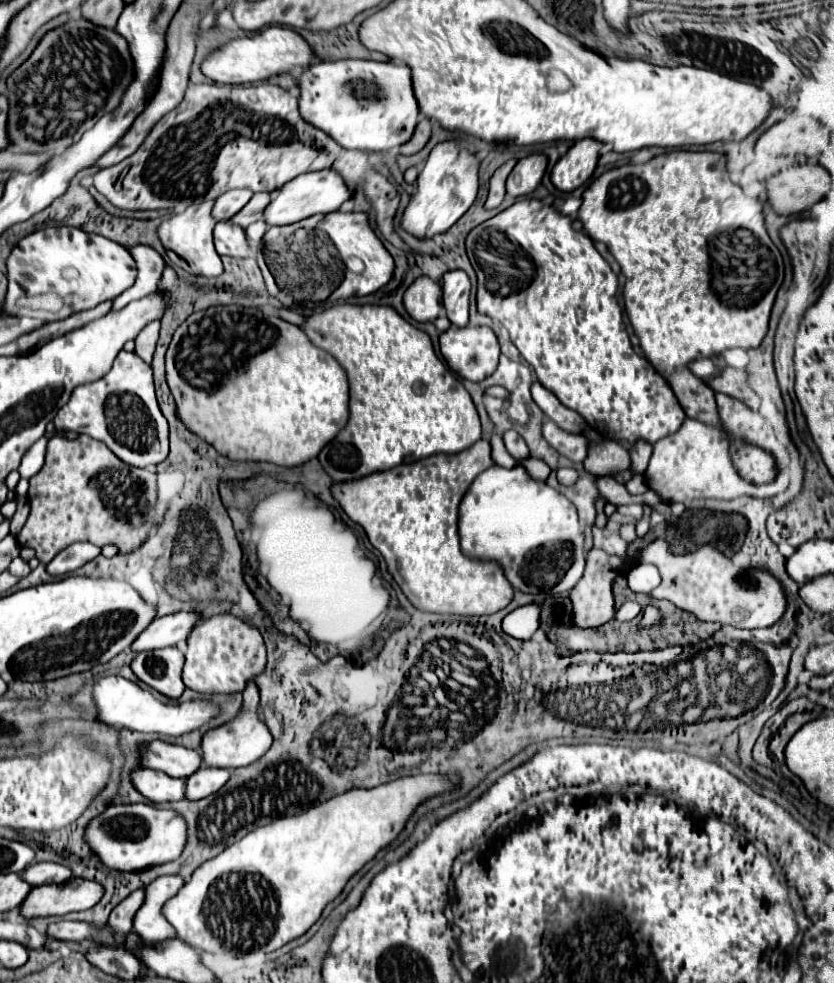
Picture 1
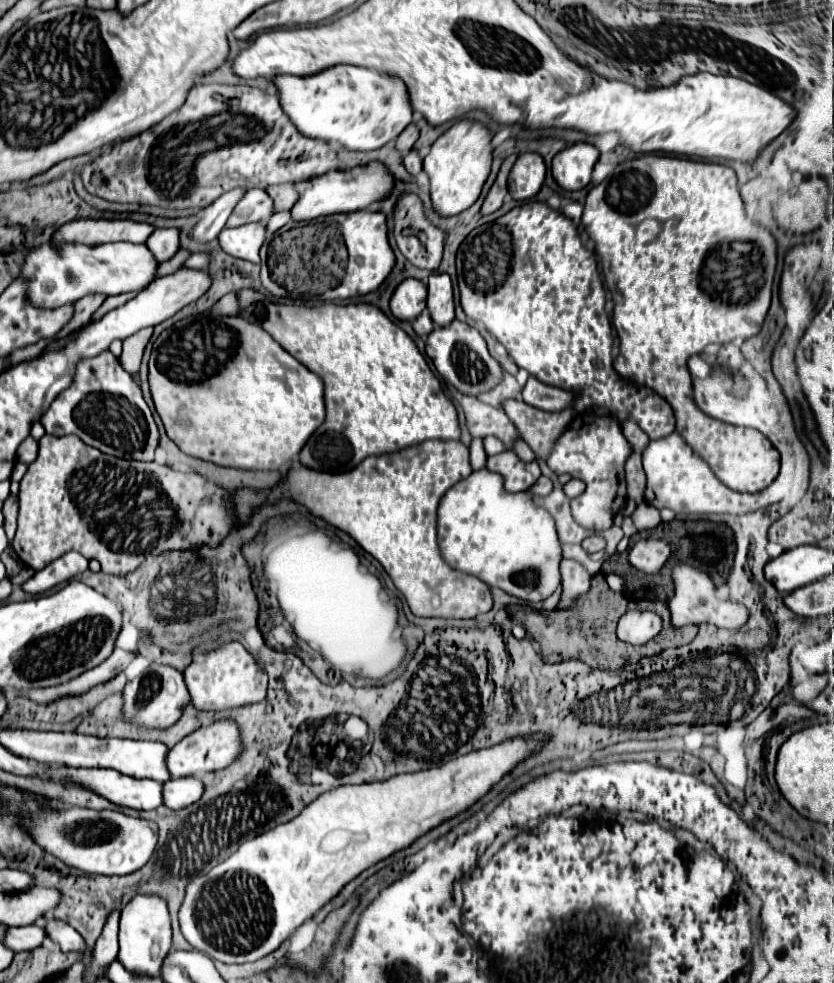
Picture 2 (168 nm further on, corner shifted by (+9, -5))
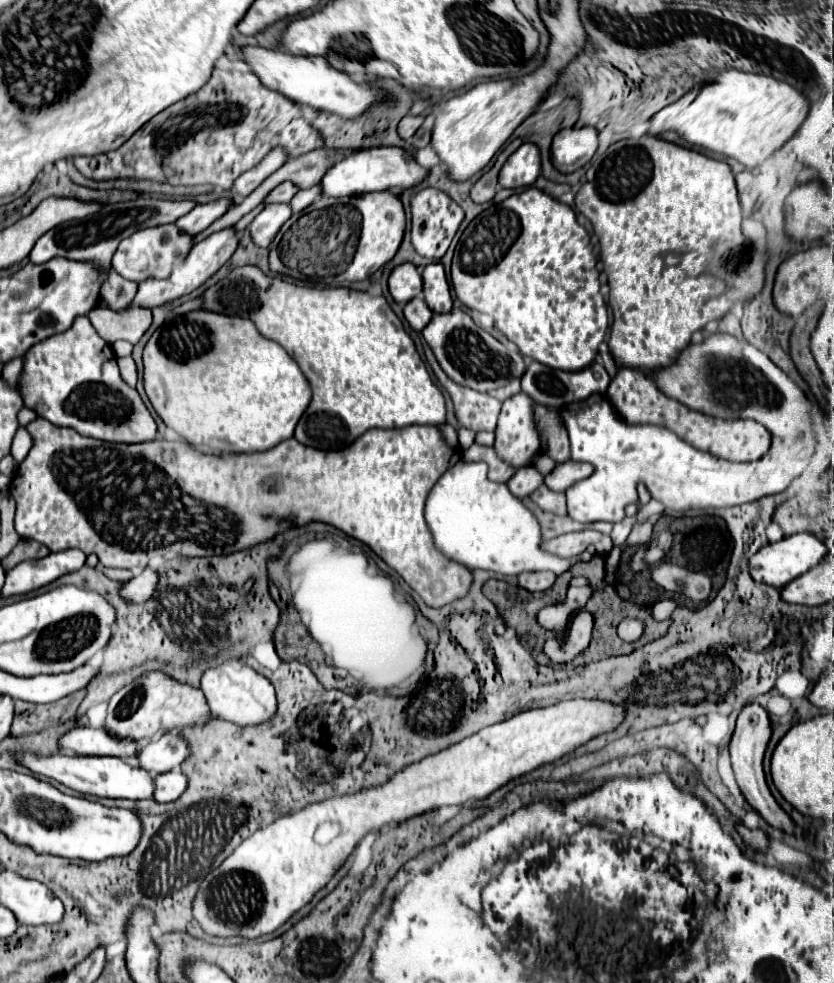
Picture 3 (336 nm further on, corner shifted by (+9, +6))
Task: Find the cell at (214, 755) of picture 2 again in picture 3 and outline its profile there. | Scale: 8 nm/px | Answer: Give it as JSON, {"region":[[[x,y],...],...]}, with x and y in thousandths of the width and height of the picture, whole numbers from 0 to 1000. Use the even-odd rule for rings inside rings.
{"region":[[[197,748],[189,754],[173,756],[168,760],[168,766],[163,766],[163,774],[170,782],[177,782],[182,788],[199,786],[204,782],[211,782],[223,770],[225,770],[225,758],[216,752],[216,748]]]}

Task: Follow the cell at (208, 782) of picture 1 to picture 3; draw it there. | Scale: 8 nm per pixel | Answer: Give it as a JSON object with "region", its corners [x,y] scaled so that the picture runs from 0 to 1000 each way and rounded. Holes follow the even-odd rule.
{"region":[[[213,782],[194,786],[194,788],[187,788],[185,790],[185,813],[189,817],[211,815],[221,807],[223,799],[225,799],[225,795],[218,788],[218,784],[213,784]]]}

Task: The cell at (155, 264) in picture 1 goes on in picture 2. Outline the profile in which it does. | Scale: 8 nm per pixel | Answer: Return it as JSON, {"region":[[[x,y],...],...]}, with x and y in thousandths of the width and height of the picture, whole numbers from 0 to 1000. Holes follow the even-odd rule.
{"region":[[[209,232],[187,234],[187,236],[182,236],[182,240],[177,240],[177,244],[173,248],[175,248],[175,252],[180,252],[185,264],[189,269],[194,269],[213,256],[213,234],[209,234]]]}

